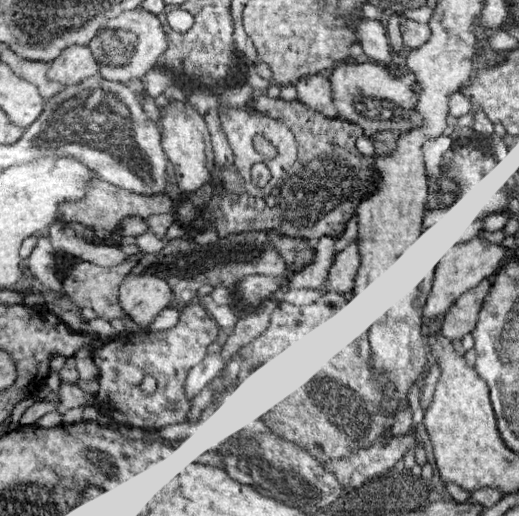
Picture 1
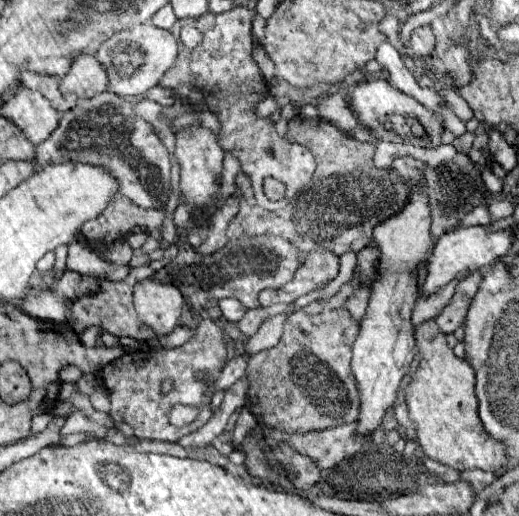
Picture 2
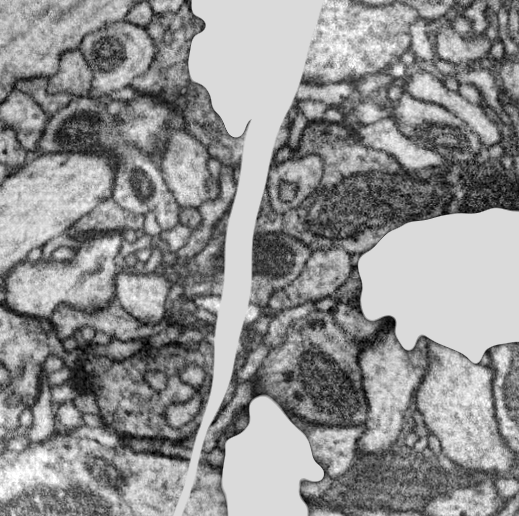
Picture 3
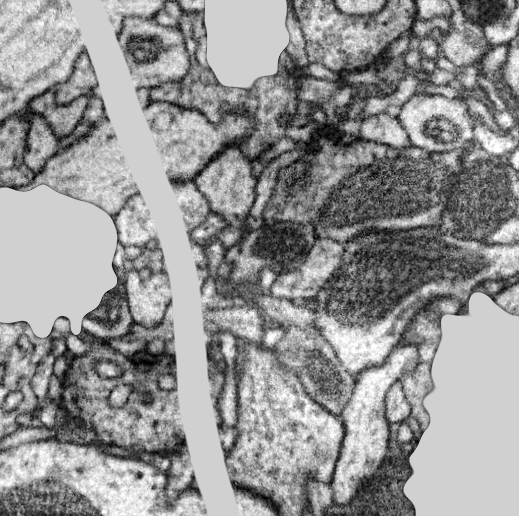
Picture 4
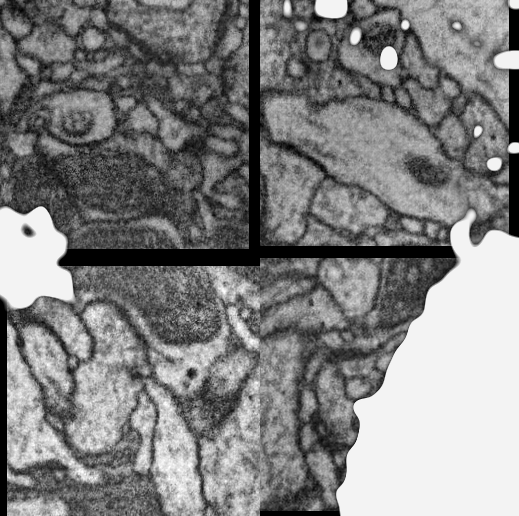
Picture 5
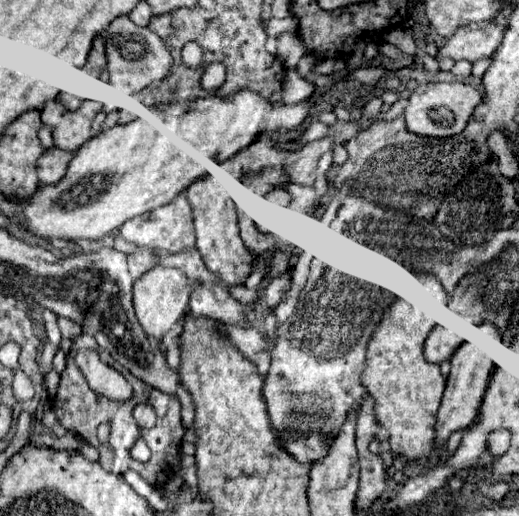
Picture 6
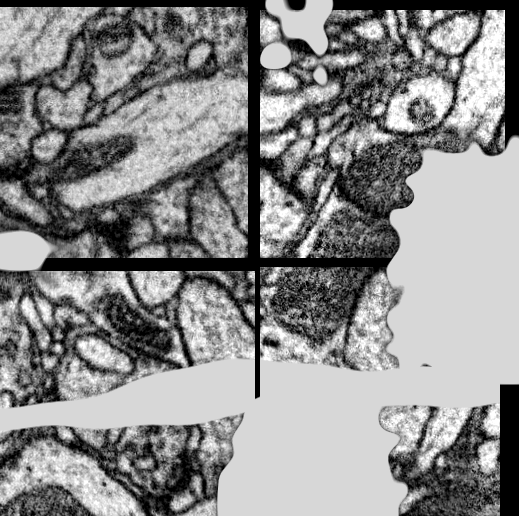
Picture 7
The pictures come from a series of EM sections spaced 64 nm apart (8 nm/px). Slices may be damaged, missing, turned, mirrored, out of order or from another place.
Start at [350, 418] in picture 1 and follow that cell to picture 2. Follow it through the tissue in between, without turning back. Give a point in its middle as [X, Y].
[304, 384]

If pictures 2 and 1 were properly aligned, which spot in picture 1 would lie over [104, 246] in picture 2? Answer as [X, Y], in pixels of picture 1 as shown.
[92, 233]

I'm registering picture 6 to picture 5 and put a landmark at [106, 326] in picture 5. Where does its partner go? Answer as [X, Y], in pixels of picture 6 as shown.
[414, 326]

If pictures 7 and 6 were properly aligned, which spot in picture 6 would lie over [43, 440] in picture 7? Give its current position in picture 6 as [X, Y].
[36, 437]

